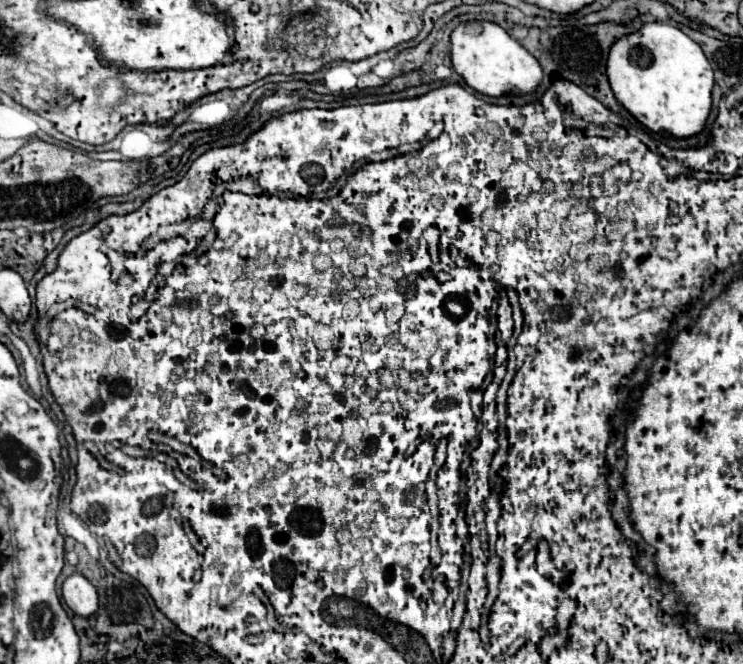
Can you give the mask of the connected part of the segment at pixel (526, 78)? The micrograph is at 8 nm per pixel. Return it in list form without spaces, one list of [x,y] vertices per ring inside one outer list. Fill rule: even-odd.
[[[466,21],[456,25],[450,35],[450,59],[454,71],[462,75],[474,91],[490,97],[524,95],[534,91],[542,81],[542,69],[536,57],[492,21]]]

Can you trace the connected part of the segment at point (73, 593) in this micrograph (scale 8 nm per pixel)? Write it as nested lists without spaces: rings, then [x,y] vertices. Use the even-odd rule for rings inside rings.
[[[80,573],[64,579],[62,597],[66,605],[80,617],[92,617],[98,611],[98,593],[94,585]]]

